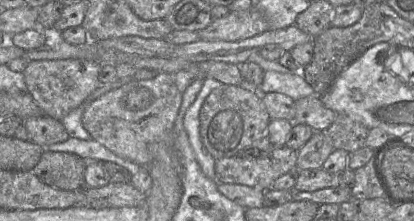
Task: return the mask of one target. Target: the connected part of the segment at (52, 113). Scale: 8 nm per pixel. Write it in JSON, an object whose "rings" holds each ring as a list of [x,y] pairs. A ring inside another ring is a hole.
{"rings":[[[57,59],[31,60],[24,70],[27,92],[42,112],[58,121],[82,106],[99,86],[101,64],[95,60]]]}

